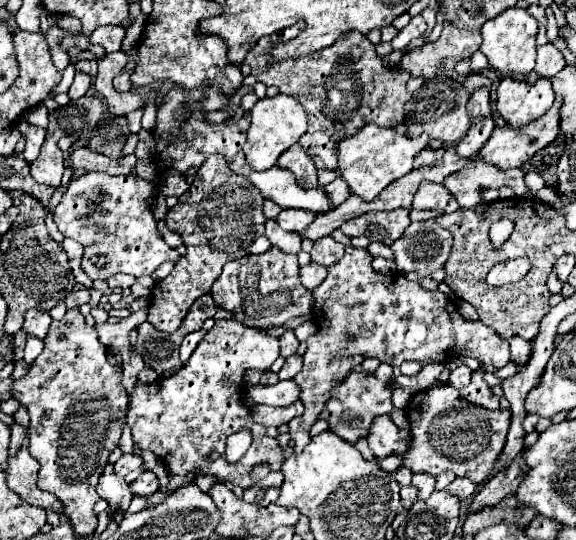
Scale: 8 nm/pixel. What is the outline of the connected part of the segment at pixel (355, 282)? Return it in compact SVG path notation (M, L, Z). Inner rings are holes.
M348 246L342 260L328 270L328 278L312 290L314 294L314 318L320 326L320 334L308 340L308 350L304 354L302 370L292 378L300 388L300 400L304 402L306 410L302 416L292 418L290 422L290 436L294 440L294 452L302 452L310 442L310 428L318 420L324 404L330 400L330 392L350 374L352 366L362 364L366 358L380 358L380 362L388 362L392 366L400 366L406 360L426 364L448 362L454 356L472 356L478 358L494 368L502 368L510 362L510 348L504 338L500 338L492 328L484 326L482 322L464 320L456 308L456 304L442 294L440 290L424 290L418 282L410 282L402 274L380 274L374 272L370 266L368 250ZM344 334L352 334L352 342L344 342Z

